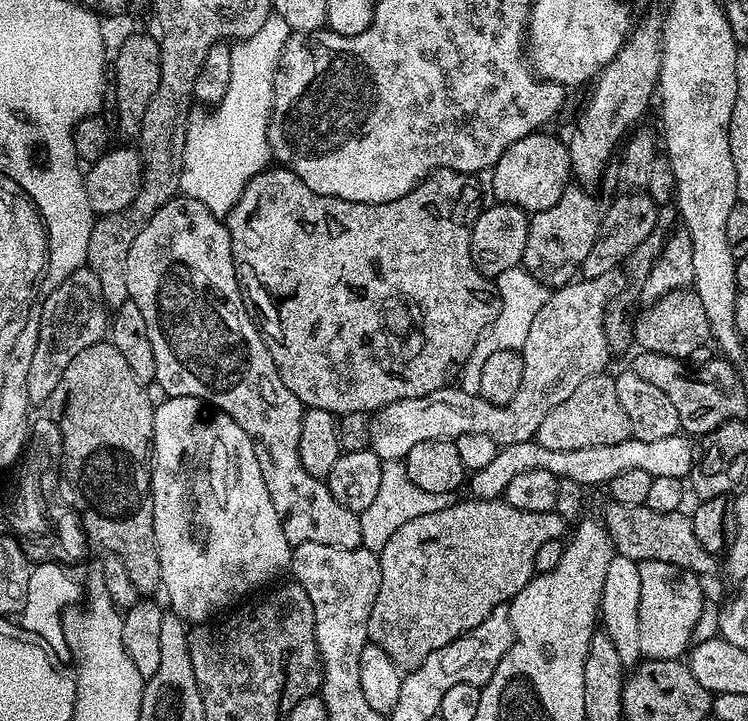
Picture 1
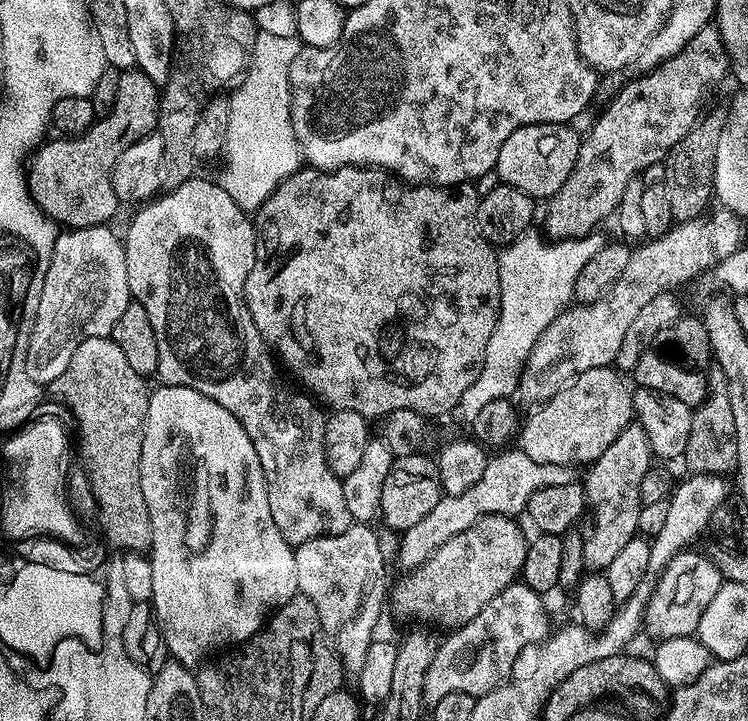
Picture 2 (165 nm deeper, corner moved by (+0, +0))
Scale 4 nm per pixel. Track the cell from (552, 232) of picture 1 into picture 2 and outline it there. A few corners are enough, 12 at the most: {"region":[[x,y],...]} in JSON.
{"region":[[715,27],[633,75],[547,201],[587,236],[695,127],[729,72]]}

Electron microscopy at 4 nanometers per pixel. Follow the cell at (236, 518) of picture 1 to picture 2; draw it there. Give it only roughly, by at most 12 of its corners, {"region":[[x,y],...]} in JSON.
{"region":[[153,387],[156,612],[196,666],[297,595],[244,427]]}

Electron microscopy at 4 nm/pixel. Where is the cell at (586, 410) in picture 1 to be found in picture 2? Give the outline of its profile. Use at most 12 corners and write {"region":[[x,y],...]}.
{"region":[[615,367],[591,368],[518,428],[534,462],[590,466],[633,423]]}

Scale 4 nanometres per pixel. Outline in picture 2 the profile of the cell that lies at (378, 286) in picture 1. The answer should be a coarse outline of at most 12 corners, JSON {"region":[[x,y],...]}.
{"region":[[304,166],[244,302],[317,401],[435,418],[500,313],[471,183]]}

